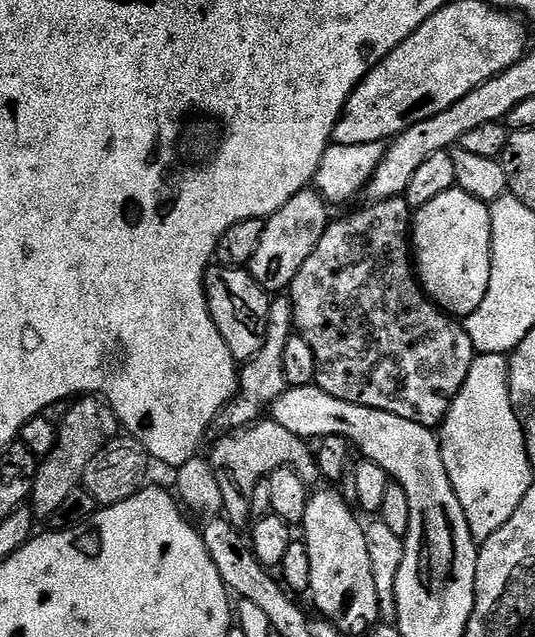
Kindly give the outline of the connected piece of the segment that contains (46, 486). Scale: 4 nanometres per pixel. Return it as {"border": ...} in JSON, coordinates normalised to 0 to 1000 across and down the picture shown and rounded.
{"border":[[[163,620],[140,628],[131,639],[108,667],[108,694],[97,714],[77,719],[67,758],[56,772],[64,810],[71,815],[93,813],[120,791],[120,782],[148,768],[157,739],[164,739],[164,727],[172,727],[191,703],[224,680],[221,653],[206,644],[196,628]]]}

